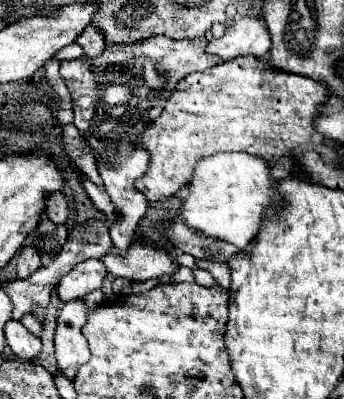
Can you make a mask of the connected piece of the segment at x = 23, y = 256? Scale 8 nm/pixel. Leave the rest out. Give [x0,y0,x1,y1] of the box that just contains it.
[16,246,42,278]

